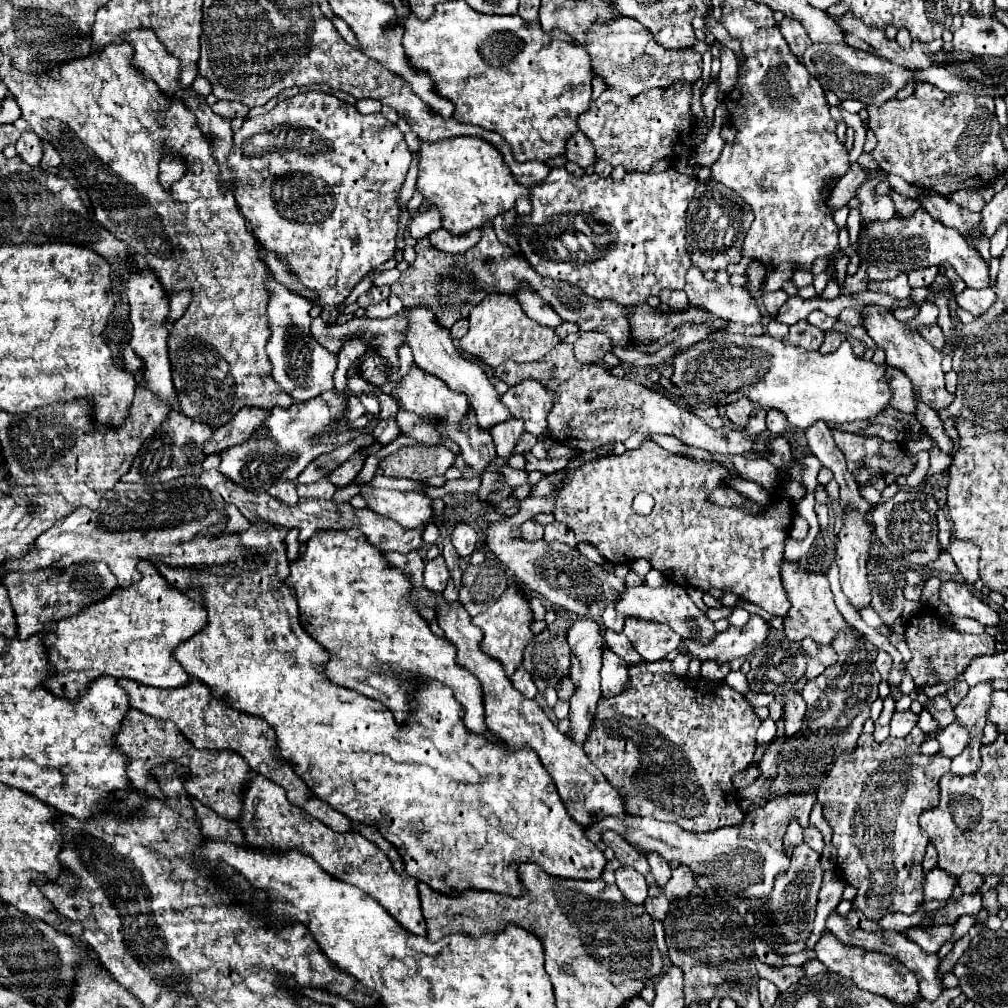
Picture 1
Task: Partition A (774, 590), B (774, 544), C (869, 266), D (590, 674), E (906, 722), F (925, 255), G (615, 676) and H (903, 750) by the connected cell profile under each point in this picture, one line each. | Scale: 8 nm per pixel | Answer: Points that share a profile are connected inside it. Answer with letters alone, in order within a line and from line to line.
A B
C F
D
E
G
H

